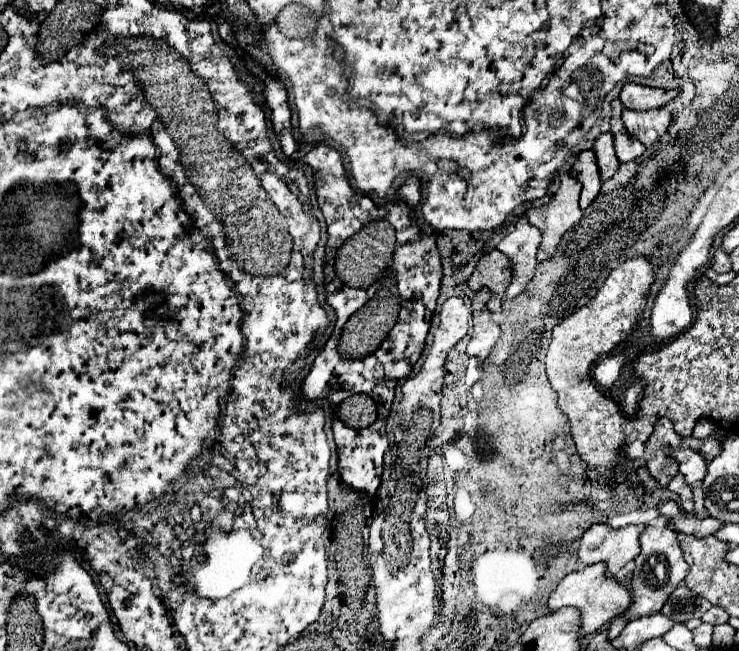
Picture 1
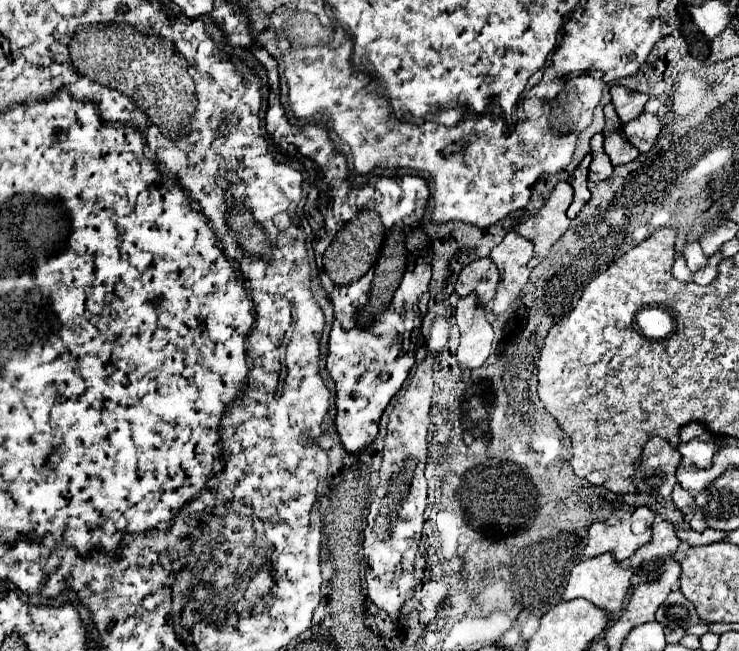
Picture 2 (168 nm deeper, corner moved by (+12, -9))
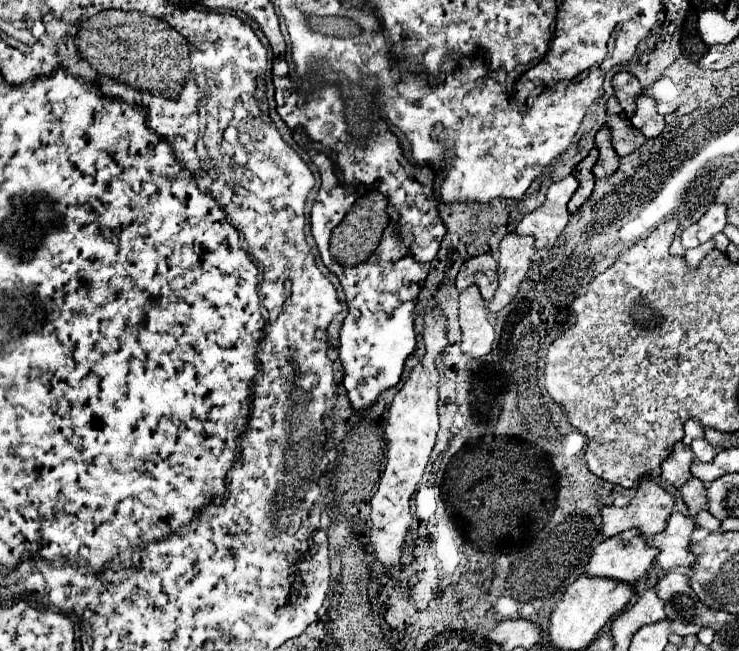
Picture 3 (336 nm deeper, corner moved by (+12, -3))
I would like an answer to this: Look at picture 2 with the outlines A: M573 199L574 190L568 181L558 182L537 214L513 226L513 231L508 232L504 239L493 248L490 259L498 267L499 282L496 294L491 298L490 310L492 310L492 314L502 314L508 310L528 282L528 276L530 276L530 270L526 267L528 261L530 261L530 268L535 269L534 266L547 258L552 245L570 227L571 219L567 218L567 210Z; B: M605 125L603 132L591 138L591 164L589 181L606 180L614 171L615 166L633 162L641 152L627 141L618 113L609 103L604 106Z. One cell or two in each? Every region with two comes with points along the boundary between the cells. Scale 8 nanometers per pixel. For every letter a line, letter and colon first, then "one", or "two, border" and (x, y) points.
A: two, border (513, 231), (531, 241), (533, 250), (529, 260)
B: two, border (601, 132), (603, 135), (603, 149), (614, 167)

